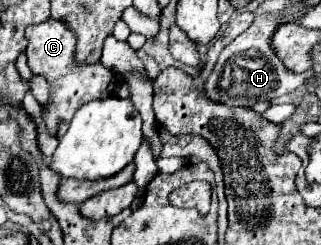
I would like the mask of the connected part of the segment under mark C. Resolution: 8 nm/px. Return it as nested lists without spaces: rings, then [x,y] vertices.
[[[50,18],[42,24],[36,26],[28,26],[26,30],[26,38],[28,38],[28,48],[26,48],[26,56],[28,56],[28,66],[34,74],[46,76],[46,80],[52,86],[52,104],[42,108],[42,116],[46,120],[46,126],[50,130],[50,134],[56,134],[56,126],[62,120],[70,120],[72,114],[76,114],[76,110],[84,104],[84,102],[92,102],[92,100],[100,100],[100,98],[108,98],[116,92],[116,76],[114,72],[106,70],[100,62],[96,64],[78,64],[74,60],[74,48],[76,48],[76,34],[68,30],[66,24]]]

